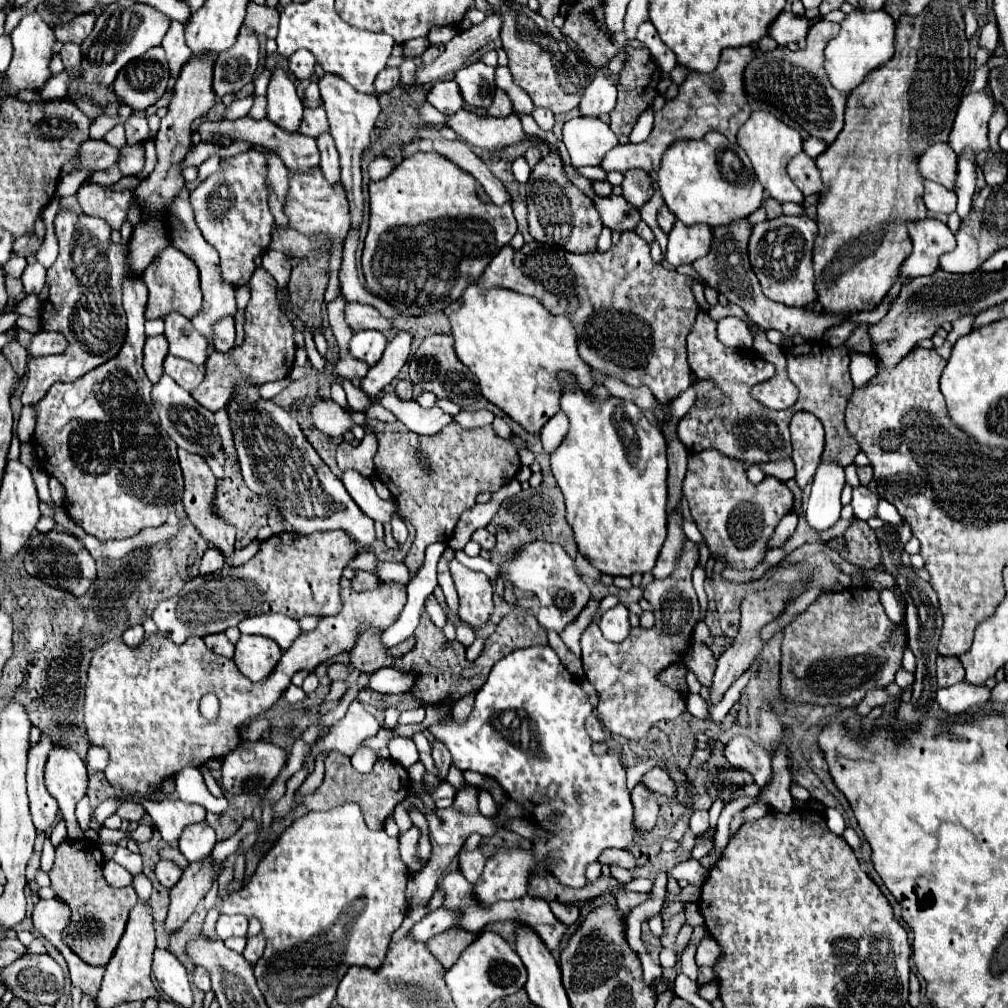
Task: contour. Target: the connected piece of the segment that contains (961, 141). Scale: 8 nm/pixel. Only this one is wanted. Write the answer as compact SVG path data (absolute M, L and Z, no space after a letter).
M987 89L969 91L957 109L953 131L949 135L949 145L961 155L965 147L973 149L973 159L979 151L987 149L987 121L995 109L993 97Z

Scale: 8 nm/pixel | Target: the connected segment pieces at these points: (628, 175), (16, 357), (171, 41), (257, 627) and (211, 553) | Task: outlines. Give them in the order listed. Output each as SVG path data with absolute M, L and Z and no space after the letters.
M629 169L629 171L625 171L621 187L623 187L623 197L635 207L641 207L653 195L651 179L649 179L649 175L643 169Z
M11 339L11 341L3 347L3 353L5 353L5 357L13 363L15 371L23 377L23 373L25 373L25 363L27 363L27 349L21 347L21 345L17 343L17 339Z
M171 21L171 27L167 31L167 35L163 37L161 47L167 53L167 61L171 67L171 75L179 75L181 67L191 59L191 49L185 43L185 25L181 21Z
M279 613L247 617L237 627L239 627L241 633L263 635L263 637L269 637L269 639L277 641L281 649L287 649L295 641L295 637L301 633L299 623L295 619L279 615Z
M211 547L211 549L207 549L207 553L201 559L199 575L211 575L211 573L219 571L223 565L225 565L225 557L221 555L221 551L217 551L217 549Z

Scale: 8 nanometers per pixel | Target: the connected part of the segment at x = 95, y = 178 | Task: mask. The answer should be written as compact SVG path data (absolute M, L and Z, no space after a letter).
M112 165L109 169L94 172L86 181L88 183L98 183L105 186L116 183L121 178L120 170L117 166Z

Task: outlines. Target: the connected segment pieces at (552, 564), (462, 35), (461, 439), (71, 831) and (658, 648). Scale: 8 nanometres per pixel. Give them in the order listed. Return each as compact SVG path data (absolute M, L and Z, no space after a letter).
M533 541L519 549L513 559L509 559L503 565L495 565L483 557L467 557L463 551L457 551L455 557L469 569L483 571L491 581L495 581L505 569L507 579L513 587L519 587L523 591L531 591L539 599L539 611L537 611L537 621L541 627L547 631L557 631L561 633L571 621L577 619L577 615L583 611L587 601L591 599L589 587L583 583L575 569L575 561L565 553L565 549L557 543L547 543L547 541Z
M491 13L483 23L473 25L467 31L459 31L447 45L445 51L431 63L431 65L421 65L417 69L417 77L413 85L425 85L425 83L435 83L443 79L445 75L461 69L463 61L481 49L483 45L495 41L501 31L501 17Z
M365 419L365 425L371 427L371 431L379 439L379 449L375 453L375 459L373 459L375 473L383 481L383 485L391 491L391 495L397 503L397 511L407 521L411 521L411 525L417 529L417 537L413 541L413 547L405 557L405 565L409 567L411 577L415 577L415 573L419 571L427 545L431 545L435 541L447 543L453 535L453 529L455 529L461 513L465 509L475 507L479 493L497 491L499 487L503 487L505 483L515 479L517 471L521 469L519 449L527 449L525 439L521 439L517 435L503 439L495 433L495 429L491 425L485 425L479 429L463 429L459 423L449 423L447 427L443 427L443 431L439 431L435 435L417 435L417 433L409 431L401 421L383 423L379 419Z
M55 745L45 765L45 787L57 799L67 821L68 839L81 840L84 831L75 817L75 805L87 791L87 769L77 751L69 745Z
M689 539L683 543L683 555L679 555L679 563L675 565L673 575L667 579L651 581L643 597L653 607L655 625L651 629L633 627L625 641L611 643L603 639L599 625L591 623L581 635L583 649L583 669L587 681L597 689L599 705L597 713L605 729L613 735L639 741L649 735L651 727L663 719L677 719L685 713L685 697L683 693L667 687L659 675L669 665L681 661L691 645L691 633L695 623L701 617L697 593L691 583L691 573L697 567L699 553L697 545Z

